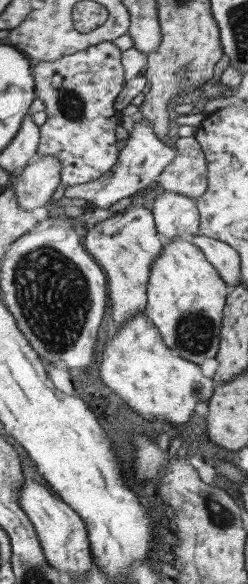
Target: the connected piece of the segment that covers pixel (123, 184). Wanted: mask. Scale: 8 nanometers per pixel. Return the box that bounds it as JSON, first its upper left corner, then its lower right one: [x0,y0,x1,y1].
[63,113,173,209]

